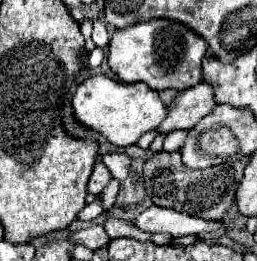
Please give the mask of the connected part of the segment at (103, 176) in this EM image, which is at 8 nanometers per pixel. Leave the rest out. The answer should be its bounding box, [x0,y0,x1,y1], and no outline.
[87,158,111,196]

